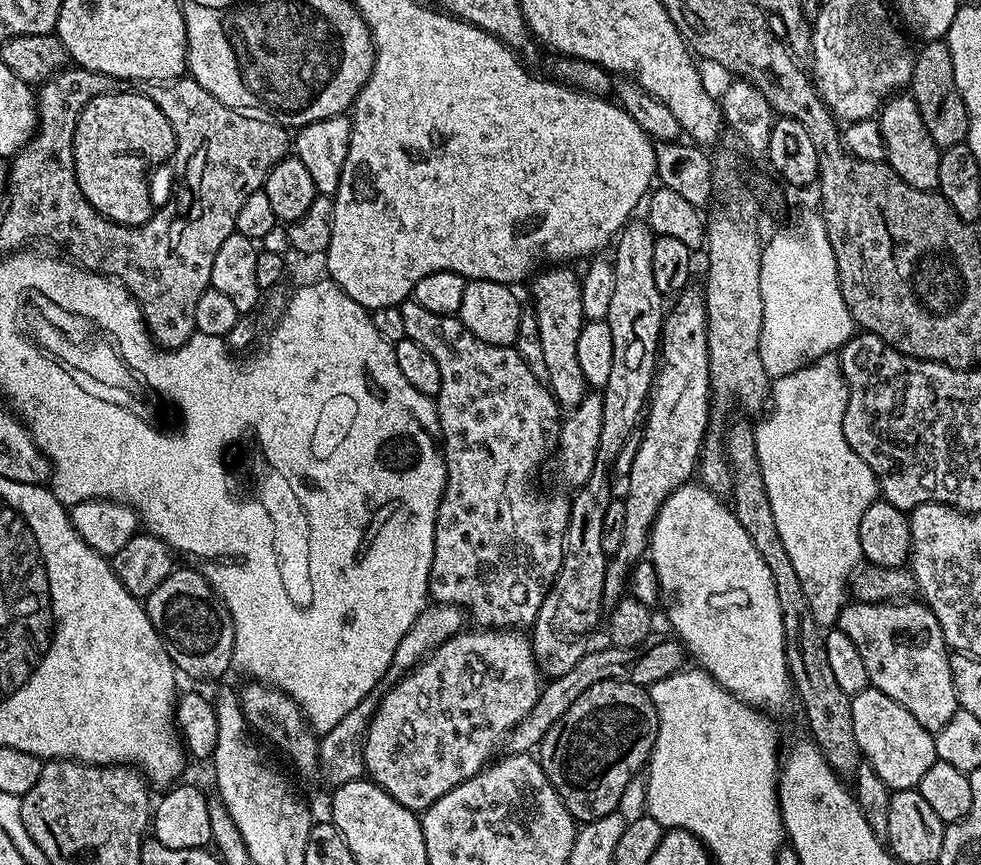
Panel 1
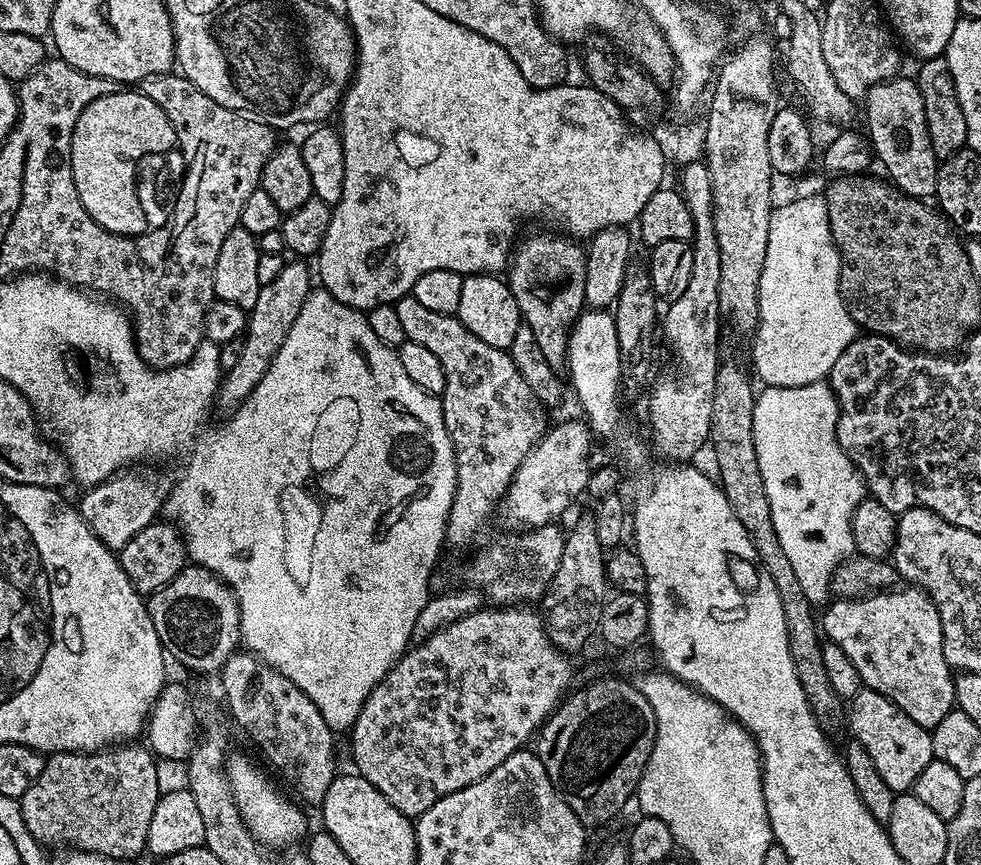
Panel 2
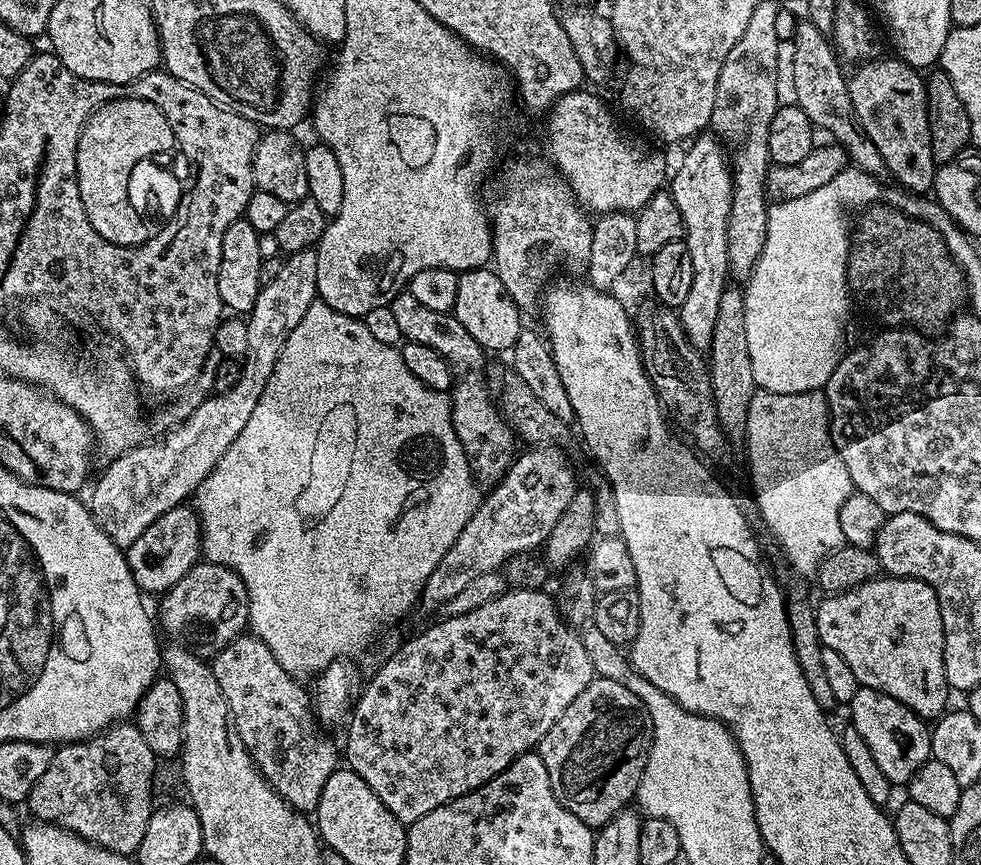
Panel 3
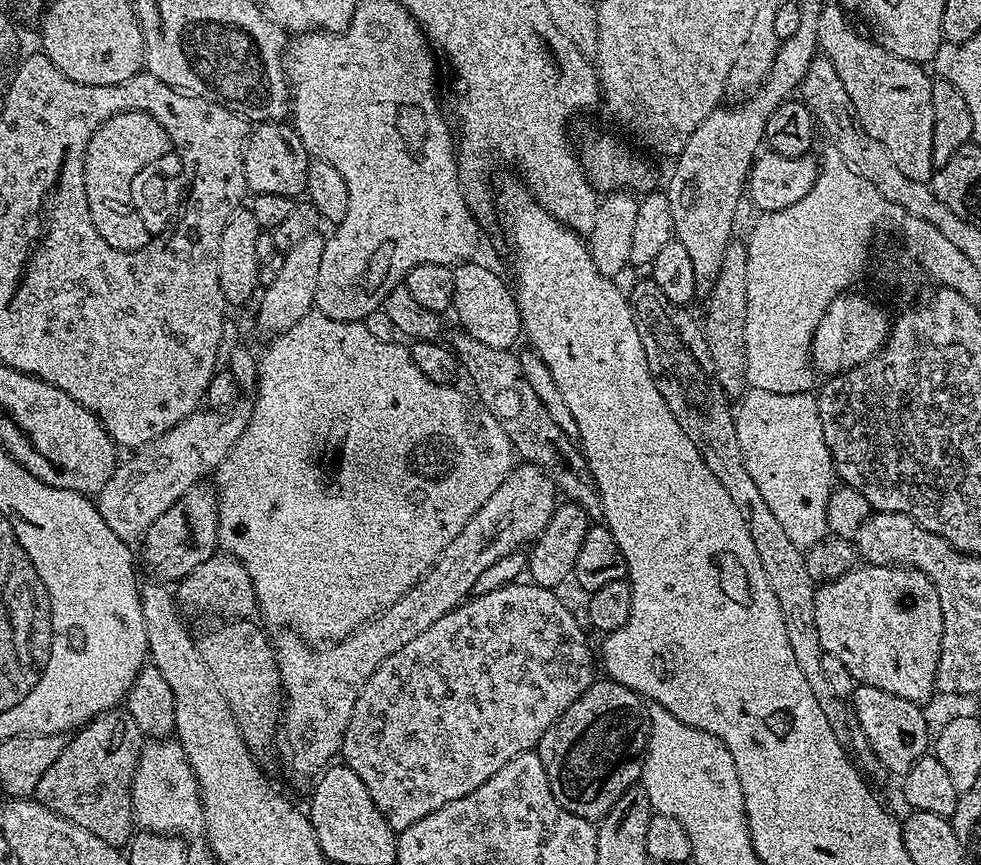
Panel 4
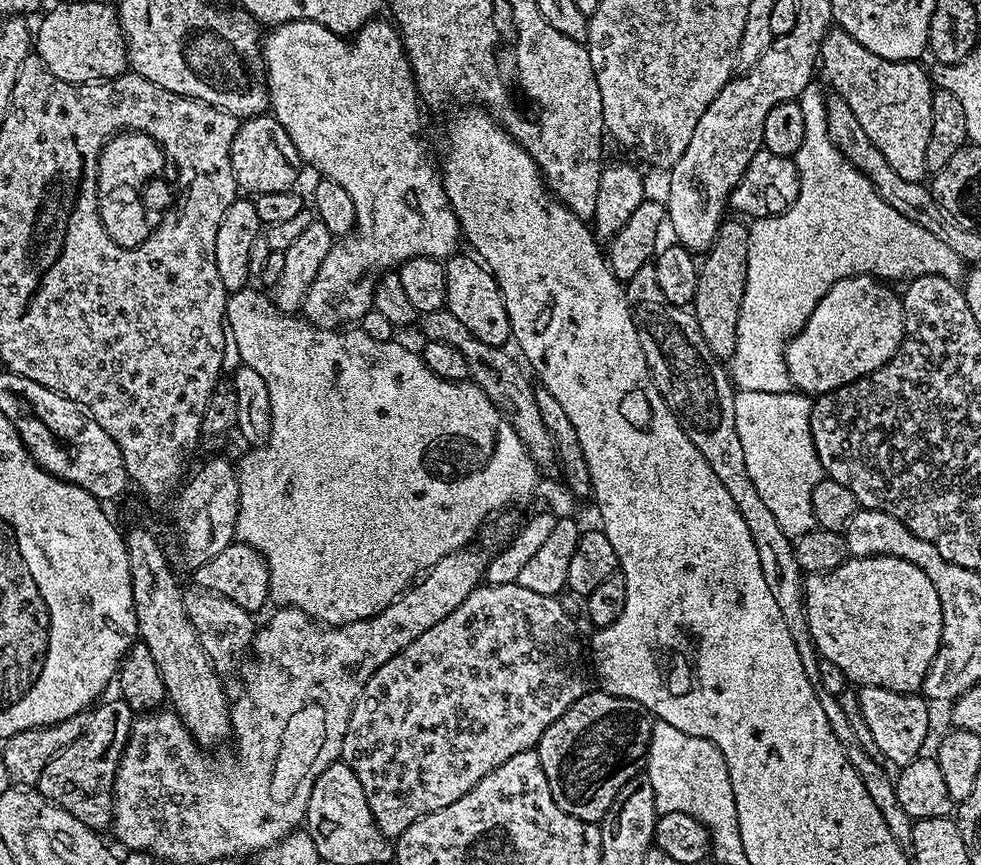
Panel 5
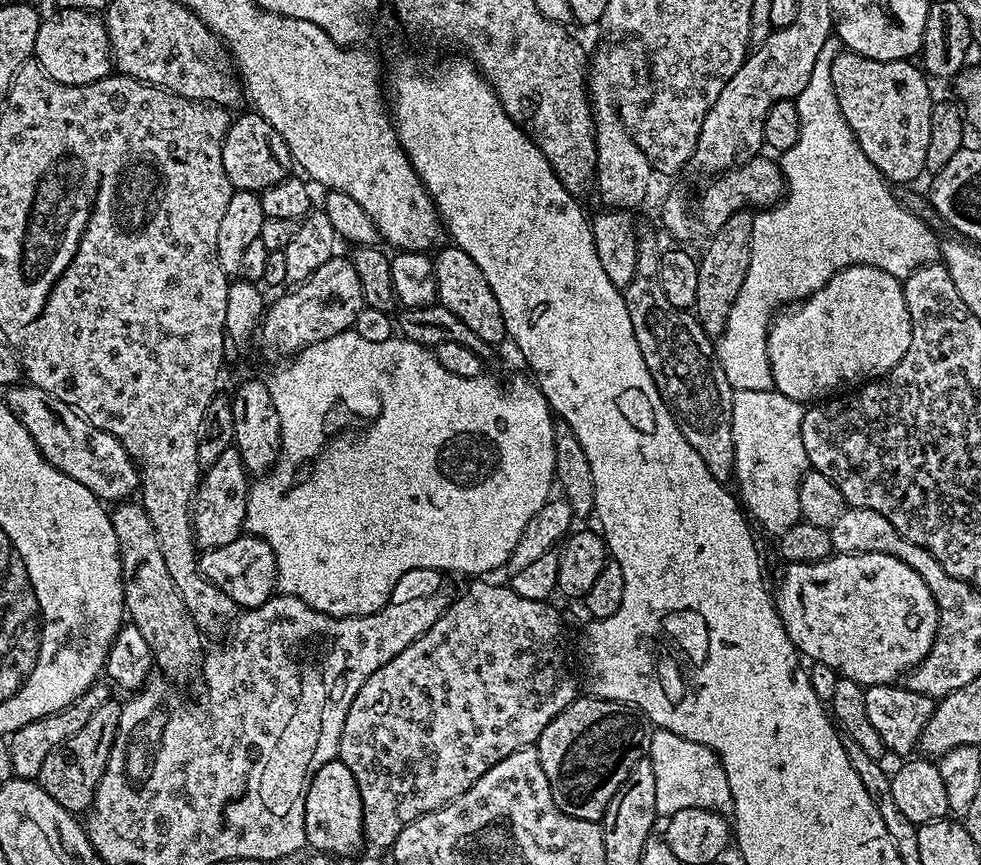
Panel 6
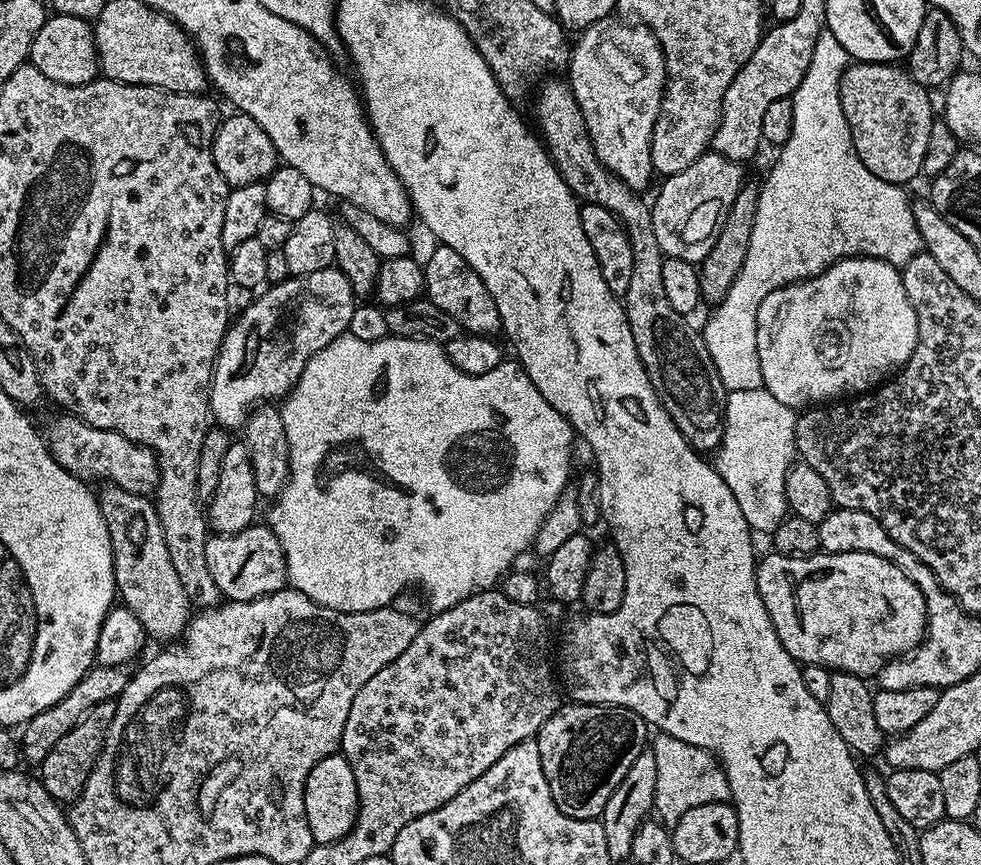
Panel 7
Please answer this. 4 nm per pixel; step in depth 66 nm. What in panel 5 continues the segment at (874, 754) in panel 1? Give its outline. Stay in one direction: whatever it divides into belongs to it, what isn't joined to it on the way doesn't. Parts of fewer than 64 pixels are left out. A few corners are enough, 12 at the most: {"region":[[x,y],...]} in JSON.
{"region":[[866,687],[862,718],[889,765],[925,751],[923,695]]}

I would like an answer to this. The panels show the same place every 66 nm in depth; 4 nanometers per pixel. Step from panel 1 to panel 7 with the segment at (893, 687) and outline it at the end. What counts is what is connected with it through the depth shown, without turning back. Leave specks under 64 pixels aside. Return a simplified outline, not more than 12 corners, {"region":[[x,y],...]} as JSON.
{"region":[[865,552],[756,565],[801,665],[872,678],[928,630],[926,600]]}

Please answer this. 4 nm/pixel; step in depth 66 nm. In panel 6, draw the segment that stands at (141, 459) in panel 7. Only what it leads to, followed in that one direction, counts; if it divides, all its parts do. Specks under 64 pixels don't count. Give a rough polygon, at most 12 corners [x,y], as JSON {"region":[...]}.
{"region":[[17,382],[10,410],[62,474],[102,502],[137,495],[118,438]]}

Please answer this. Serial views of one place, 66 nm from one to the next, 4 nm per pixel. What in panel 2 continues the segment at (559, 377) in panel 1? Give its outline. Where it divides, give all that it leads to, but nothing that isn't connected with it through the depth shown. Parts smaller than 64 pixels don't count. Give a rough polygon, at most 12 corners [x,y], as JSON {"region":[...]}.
{"region":[[567,234],[521,239],[506,283],[553,372],[586,308],[587,258]]}

